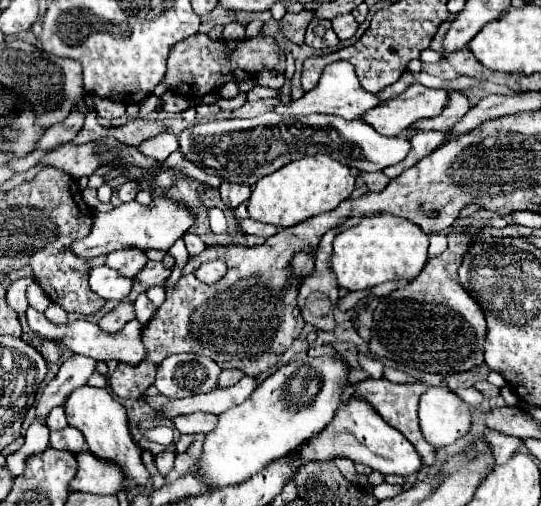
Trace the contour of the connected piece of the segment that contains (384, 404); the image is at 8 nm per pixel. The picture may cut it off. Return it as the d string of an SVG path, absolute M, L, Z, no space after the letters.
M379 378L379 380L363 380L361 384L357 384L355 388L355 396L357 398L363 398L367 400L381 416L385 422L389 422L393 428L397 428L417 450L417 454L421 456L421 462L423 462L423 468L429 468L437 462L437 450L427 444L427 440L423 438L423 432L419 430L419 418L417 418L417 404L419 404L419 398L421 394L427 390L425 384L421 382L415 382L415 384L393 384L385 378Z

